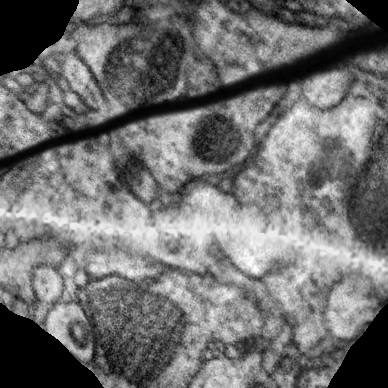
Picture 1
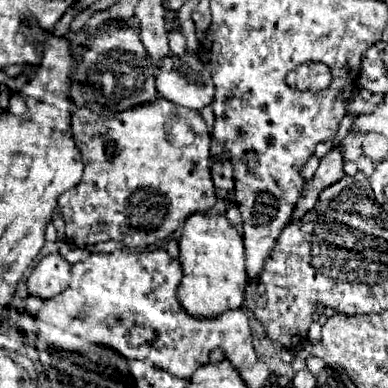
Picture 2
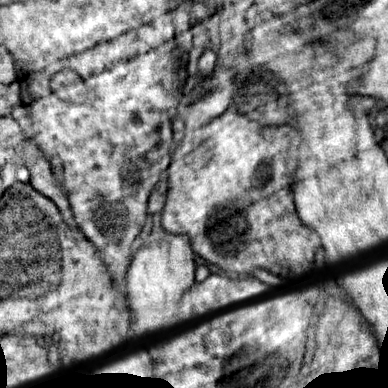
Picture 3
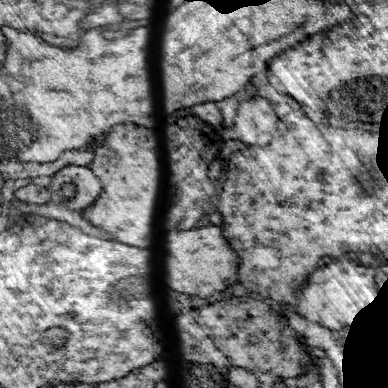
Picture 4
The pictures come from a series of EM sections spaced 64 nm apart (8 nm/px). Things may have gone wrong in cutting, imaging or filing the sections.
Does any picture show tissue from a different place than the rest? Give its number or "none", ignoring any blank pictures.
none

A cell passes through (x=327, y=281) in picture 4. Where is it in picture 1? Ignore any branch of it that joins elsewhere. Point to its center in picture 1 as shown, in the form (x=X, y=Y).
(x=352, y=304)

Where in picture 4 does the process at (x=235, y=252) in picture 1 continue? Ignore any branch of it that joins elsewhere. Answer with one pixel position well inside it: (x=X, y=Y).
(x=195, y=261)

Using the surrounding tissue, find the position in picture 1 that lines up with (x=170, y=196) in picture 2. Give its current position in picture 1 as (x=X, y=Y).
(x=188, y=151)

